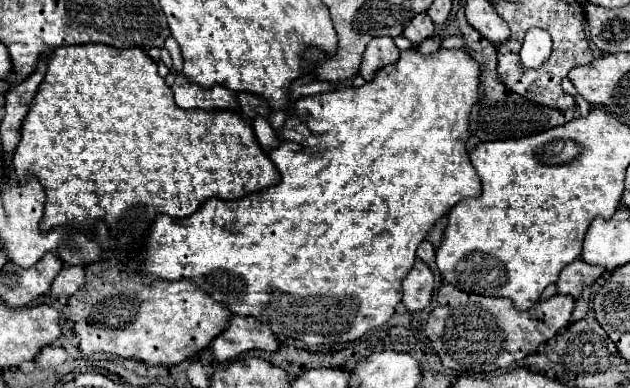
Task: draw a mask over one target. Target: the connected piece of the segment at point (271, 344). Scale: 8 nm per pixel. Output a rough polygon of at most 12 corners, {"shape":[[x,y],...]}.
{"shape":[[233,317],[211,343],[221,361],[259,349],[277,351],[277,335],[255,317]]}

